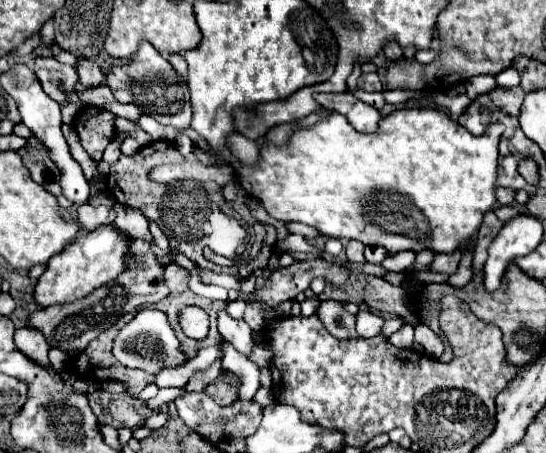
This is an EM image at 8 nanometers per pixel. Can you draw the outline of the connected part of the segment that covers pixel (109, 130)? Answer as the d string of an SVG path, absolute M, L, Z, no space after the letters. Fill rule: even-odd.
M83 109L83 113L79 113L73 121L73 127L81 139L83 149L93 161L99 163L105 147L111 143L111 137L115 137L115 115L109 111L89 113Z

